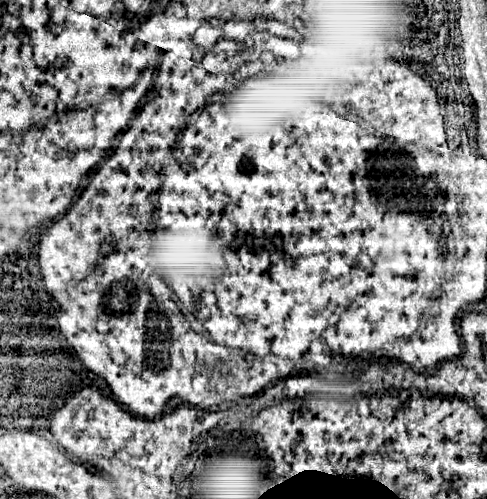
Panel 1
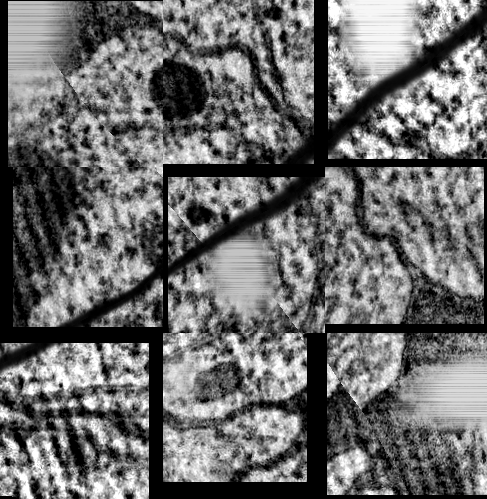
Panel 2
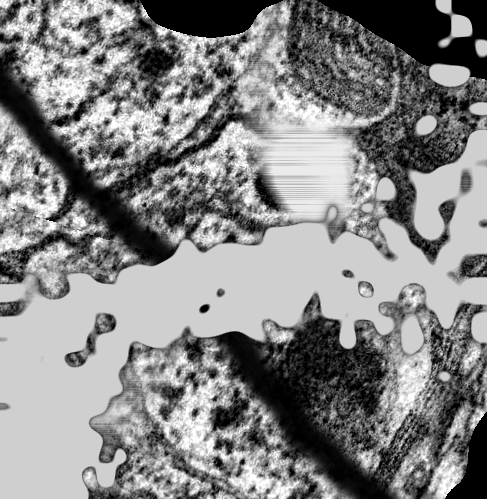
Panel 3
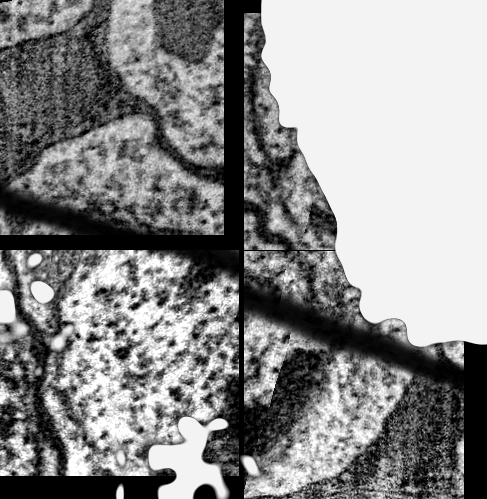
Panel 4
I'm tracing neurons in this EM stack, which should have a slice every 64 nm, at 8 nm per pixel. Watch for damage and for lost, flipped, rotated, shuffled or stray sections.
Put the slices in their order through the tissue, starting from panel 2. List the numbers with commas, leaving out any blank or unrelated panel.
2, 3, 4, 1

